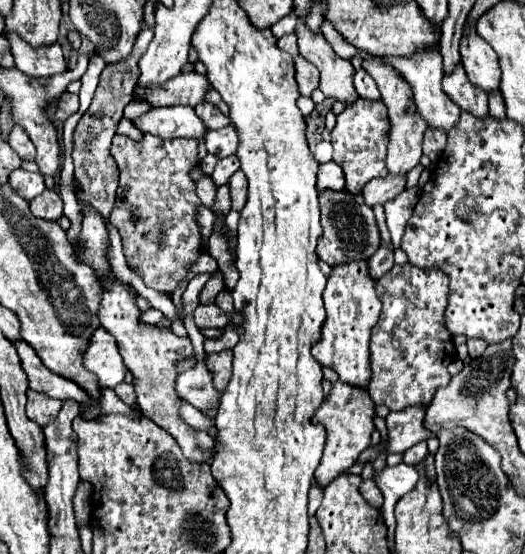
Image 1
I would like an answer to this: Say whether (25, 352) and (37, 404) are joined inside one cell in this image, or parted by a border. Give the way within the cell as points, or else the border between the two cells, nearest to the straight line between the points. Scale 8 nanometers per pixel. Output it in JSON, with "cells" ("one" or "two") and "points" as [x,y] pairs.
{"cells":"two","points":[[29,389],[35,390],[36,392],[41,392],[42,394],[47,394],[48,396],[50,396],[50,398],[55,398],[63,401]]}

